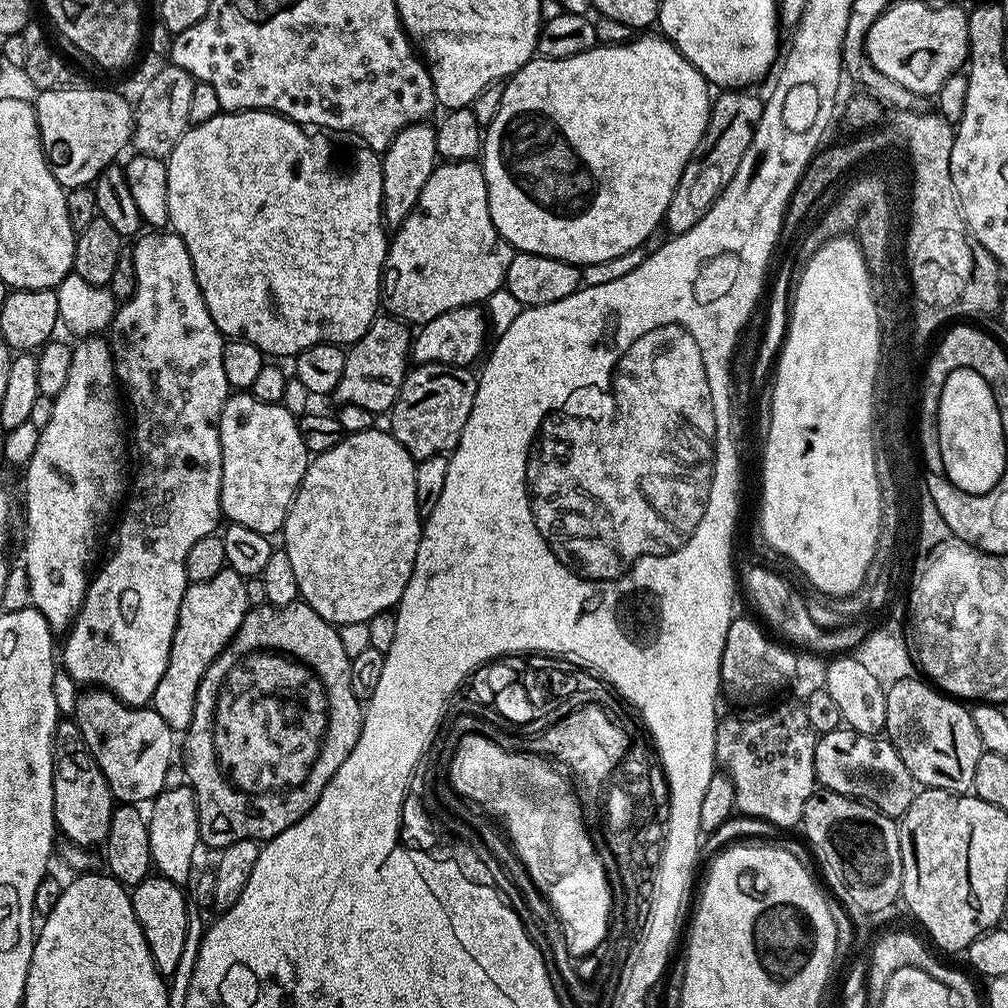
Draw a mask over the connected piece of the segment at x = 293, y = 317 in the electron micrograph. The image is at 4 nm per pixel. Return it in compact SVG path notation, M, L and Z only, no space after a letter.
M221 110L217 116L210 118L210 122L193 124L189 127L178 142L178 146L174 146L174 150L166 158L168 165L168 222L171 231L177 232L182 238L182 242L186 242L186 250L190 254L190 262L194 266L194 278L202 290L202 298L210 310L210 318L214 318L214 326L218 326L221 334L237 340L249 340L251 344L258 346L261 352L272 358L280 358L276 356L292 358L295 357L296 353L315 344L351 346L355 340L362 338L362 334L366 334L366 330L376 321L382 308L384 259L388 257L388 245L390 243L390 236L386 231L384 222L384 211L382 210L382 166L380 161L372 160L372 156L368 156L368 152L364 152L364 156L360 156L360 160L356 160L356 168L352 168L352 176L336 176L336 172L332 172L332 168L328 168L328 148L324 148L324 140L308 140L308 136L304 136L304 132L292 128L292 124L284 124L284 120L276 120L276 116L269 116L267 112L225 112Z

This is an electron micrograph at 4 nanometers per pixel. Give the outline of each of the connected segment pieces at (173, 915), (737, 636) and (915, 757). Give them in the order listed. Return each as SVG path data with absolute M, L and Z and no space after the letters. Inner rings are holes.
M150 874L130 892L134 914L142 926L142 934L146 934L154 966L165 978L171 978L179 970L184 960L184 947L188 944L188 900L184 891L181 885L161 874Z
M733 617L720 663L723 693L740 702L764 698L783 687L785 689L796 672L797 653L773 637L768 638L767 631L754 618L753 620Z
M911 675L887 685L886 738L898 750L898 758L906 762L906 770L917 785L967 793L974 782L974 770L978 770L978 758L985 751L972 713L961 701L916 679Z

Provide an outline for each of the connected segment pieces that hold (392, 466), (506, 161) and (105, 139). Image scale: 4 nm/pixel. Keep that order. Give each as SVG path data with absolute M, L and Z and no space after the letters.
M375 427L368 428L365 432L345 435L344 439L338 442L338 446L311 457L300 488L296 491L296 497L292 499L292 505L282 529L282 537L284 536L282 550L290 558L290 566L298 581L299 599L303 603L309 604L312 610L320 615L321 620L326 621L329 626L341 626L348 623L367 624L368 620L374 618L379 612L387 612L399 605L402 594L406 590L406 582L410 582L410 574L414 570L414 558L418 554L418 542L422 527L418 498L414 498L414 470L416 466L417 461L413 460L409 452L393 438L391 431Z
M652 34L637 35L627 44L600 44L570 58L533 58L527 64L523 64L513 76L508 77L504 84L502 102L498 106L498 114L494 114L482 136L482 167L488 187L490 218L500 236L506 238L513 249L585 266L607 262L635 248L644 248L652 236L652 231L664 224L670 198L674 198L674 190L686 166L692 161L704 140L704 135L708 133L714 96L713 93L708 93L710 85L707 78L669 40L665 40L660 34L648 35Z
M45 88L34 96L38 134L44 144L54 178L66 190L95 182L115 156L129 147L132 138L133 105L127 96L108 88Z

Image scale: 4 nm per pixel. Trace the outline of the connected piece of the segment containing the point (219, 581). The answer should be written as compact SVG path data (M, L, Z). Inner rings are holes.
M225 566L209 581L189 583L178 610L178 622L170 646L170 662L150 701L150 707L159 714L162 722L166 722L166 726L172 728L173 733L187 732L190 718L194 714L194 698L198 694L202 674L206 674L210 662L217 660L220 651L234 638L249 607L245 577L230 567Z

